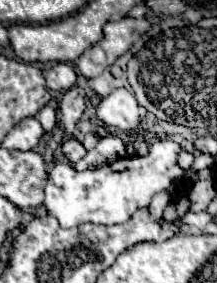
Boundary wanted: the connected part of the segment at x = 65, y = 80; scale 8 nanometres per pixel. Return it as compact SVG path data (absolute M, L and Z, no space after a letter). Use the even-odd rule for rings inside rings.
M56 63L46 71L46 83L52 91L68 91L76 85L76 73L68 63Z

